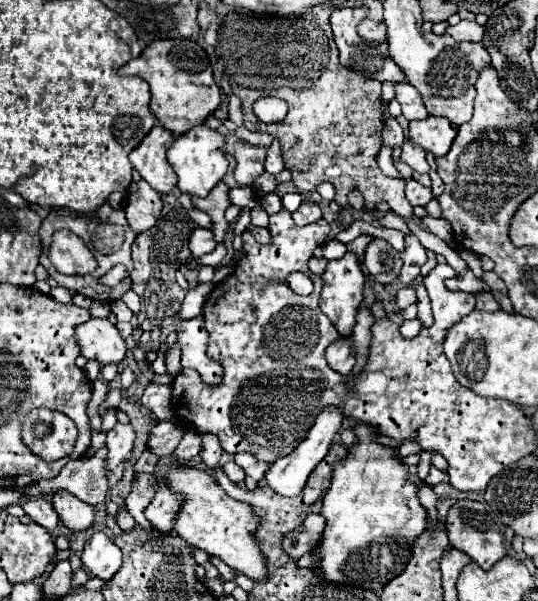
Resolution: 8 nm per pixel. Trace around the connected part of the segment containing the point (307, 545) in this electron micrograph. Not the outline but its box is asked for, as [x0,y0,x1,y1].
[282,514,326,560]

